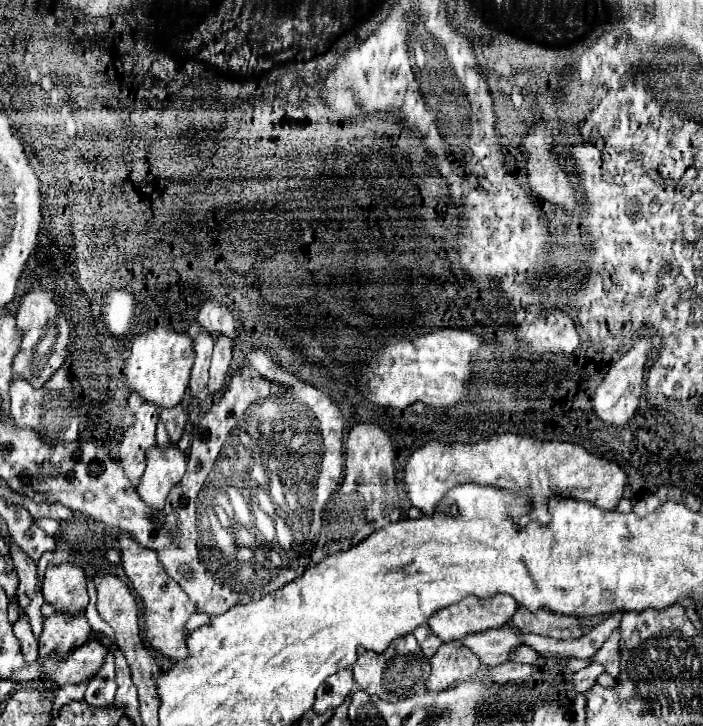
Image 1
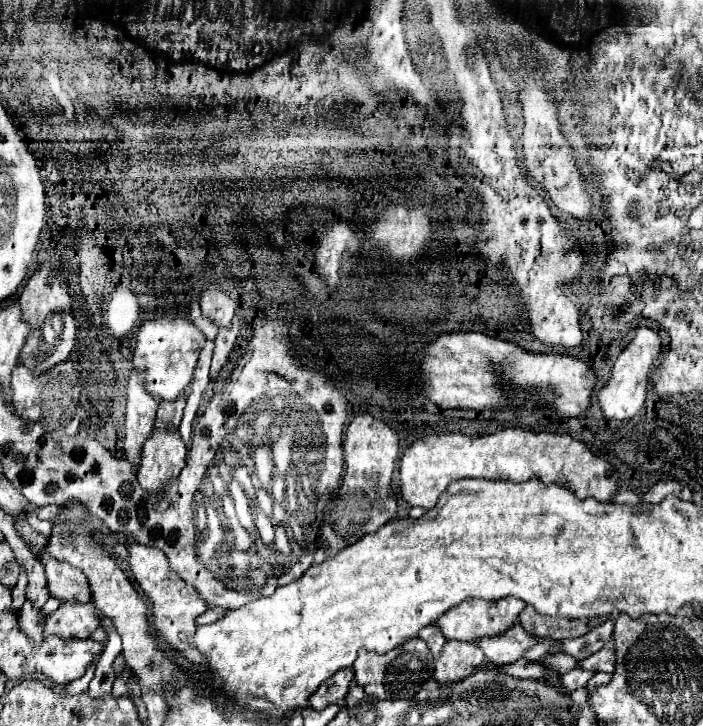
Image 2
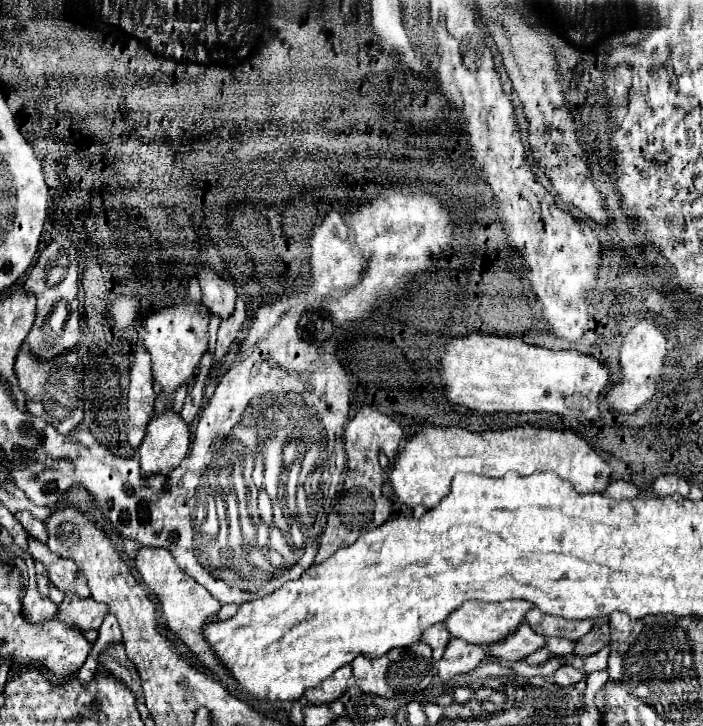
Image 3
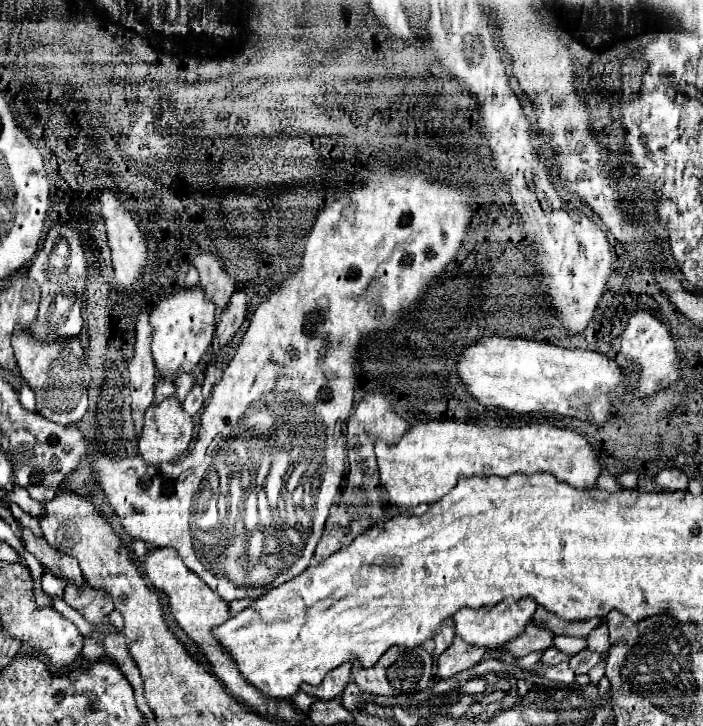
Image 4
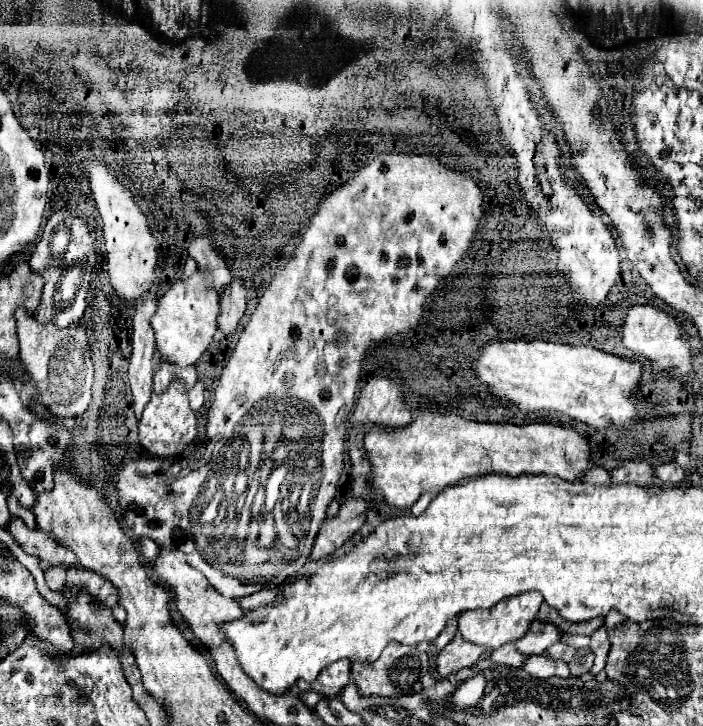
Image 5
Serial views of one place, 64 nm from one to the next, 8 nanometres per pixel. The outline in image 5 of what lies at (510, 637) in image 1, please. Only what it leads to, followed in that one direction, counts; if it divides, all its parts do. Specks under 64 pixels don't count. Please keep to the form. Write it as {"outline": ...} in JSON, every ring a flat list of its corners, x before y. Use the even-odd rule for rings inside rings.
{"outline":[[534,620,528,628,528,632,524,634,524,638,516,640,516,650,520,654,542,654,548,646,560,642,564,634,552,626,552,624,544,624,540,620]]}

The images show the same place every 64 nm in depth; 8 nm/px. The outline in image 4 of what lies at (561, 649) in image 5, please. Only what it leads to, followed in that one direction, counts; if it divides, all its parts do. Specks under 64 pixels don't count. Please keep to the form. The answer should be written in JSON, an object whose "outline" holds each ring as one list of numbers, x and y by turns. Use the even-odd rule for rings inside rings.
{"outline":[[548,648,544,652,544,656,542,656,542,662,546,662,548,666,556,666,556,664,568,662,568,660,570,660,570,656,564,654,564,652,560,652,560,650,556,650,556,648]]}

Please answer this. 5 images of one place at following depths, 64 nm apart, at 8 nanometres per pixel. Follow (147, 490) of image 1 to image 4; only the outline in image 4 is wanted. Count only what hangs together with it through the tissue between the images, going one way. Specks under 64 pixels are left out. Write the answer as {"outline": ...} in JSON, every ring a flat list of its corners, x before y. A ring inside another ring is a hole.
{"outline":[[164,400,162,404,152,404,144,416,144,428,138,440,138,452,144,458,144,462,152,466,162,462,174,462,188,450,192,432,194,432,194,420,184,412,178,400]]}

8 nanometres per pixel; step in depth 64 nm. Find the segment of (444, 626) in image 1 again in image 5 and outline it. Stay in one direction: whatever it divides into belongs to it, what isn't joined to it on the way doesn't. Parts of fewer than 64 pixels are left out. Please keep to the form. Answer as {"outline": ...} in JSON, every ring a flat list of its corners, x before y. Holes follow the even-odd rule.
{"outline":[[524,592,520,596,510,596,508,600,500,600,496,606,492,606,488,610,478,608,478,610,460,612,458,632,462,634,464,640,468,640,472,644,496,650,498,646,520,640,520,636,524,636,524,632,528,630,528,624,536,618,540,604,542,604,542,600,540,600,538,592]]}

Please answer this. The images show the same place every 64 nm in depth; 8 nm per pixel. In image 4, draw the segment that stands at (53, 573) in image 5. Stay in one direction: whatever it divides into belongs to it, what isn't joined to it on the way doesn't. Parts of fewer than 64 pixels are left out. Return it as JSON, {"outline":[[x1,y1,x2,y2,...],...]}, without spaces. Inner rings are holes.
{"outline":[[46,571,41,578,41,587,50,596,63,596,66,582]]}

